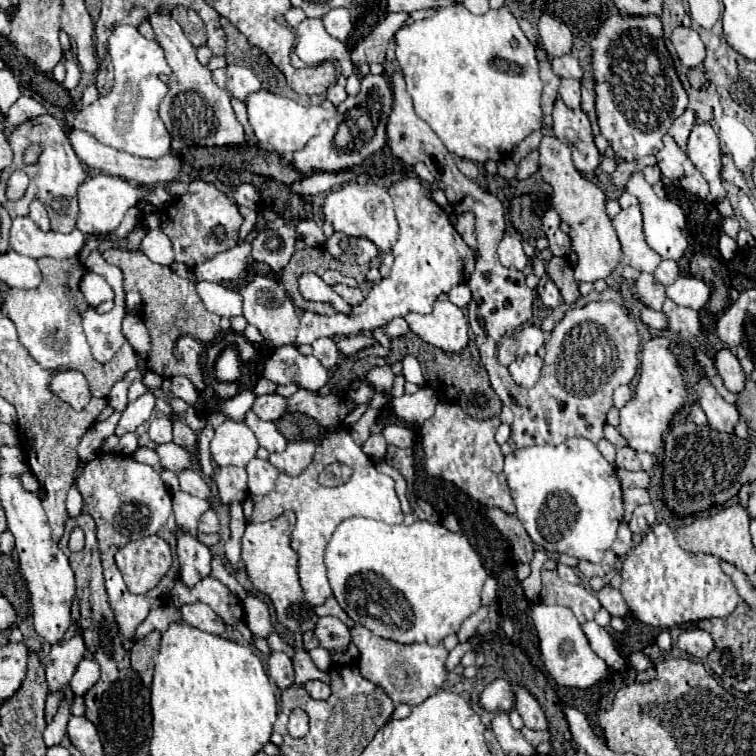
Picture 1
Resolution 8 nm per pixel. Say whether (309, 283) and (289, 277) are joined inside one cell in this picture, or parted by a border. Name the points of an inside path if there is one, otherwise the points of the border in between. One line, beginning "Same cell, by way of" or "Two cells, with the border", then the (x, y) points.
Two cells, with the border (322, 277), (315, 272), (301, 275), (297, 281), (300, 294), (309, 301), (328, 303), (334, 312)

